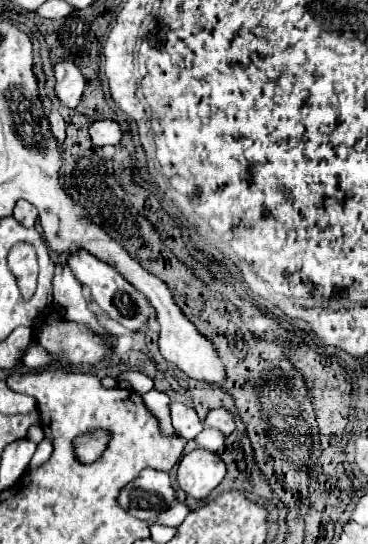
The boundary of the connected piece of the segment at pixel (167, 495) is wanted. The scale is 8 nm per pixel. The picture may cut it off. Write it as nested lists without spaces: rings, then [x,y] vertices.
[[[143,469],[135,481],[121,489],[117,501],[129,515],[143,521],[155,521],[163,509],[175,503],[175,491],[167,473]]]

